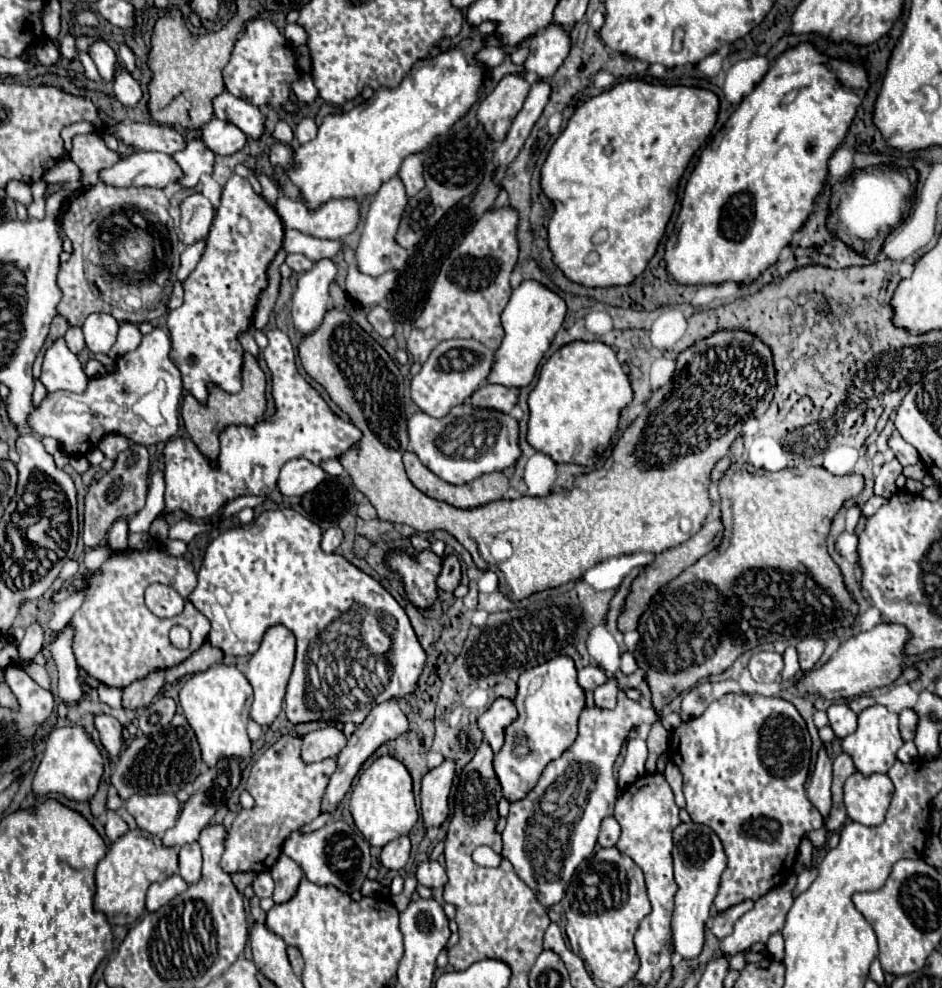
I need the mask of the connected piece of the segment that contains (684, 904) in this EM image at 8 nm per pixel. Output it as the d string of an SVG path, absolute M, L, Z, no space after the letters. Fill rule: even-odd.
M679 824L673 830L673 868L675 868L675 882L679 886L675 894L675 910L671 920L671 934L673 934L673 950L683 960L693 960L703 950L703 932L705 922L709 920L709 912L713 906L713 898L717 894L719 878L727 866L727 856L723 852L719 836L701 824Z

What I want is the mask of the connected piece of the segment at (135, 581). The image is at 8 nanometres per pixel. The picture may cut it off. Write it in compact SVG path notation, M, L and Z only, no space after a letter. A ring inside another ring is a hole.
M155 544L151 550L113 552L101 568L91 572L77 588L77 592L85 594L85 602L71 616L69 626L73 628L73 654L79 668L101 684L123 690L155 670L167 670L187 660L207 640L211 630L209 620L189 602L195 586L197 574L193 564L185 558L171 556L161 544ZM153 582L167 584L185 598L185 610L179 616L159 618L145 606L143 592ZM175 624L191 632L191 646L187 650L177 650L169 642L169 630Z

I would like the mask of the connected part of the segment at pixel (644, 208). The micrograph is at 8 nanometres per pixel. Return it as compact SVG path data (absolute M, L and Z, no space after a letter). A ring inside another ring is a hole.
M643 80L619 82L575 110L541 166L541 190L553 202L553 214L547 226L549 250L557 268L571 282L587 288L625 286L645 270L673 214L679 180L693 154L709 138L717 122L717 112L719 98L709 90L657 86ZM605 144L613 144L615 150L611 156L603 154ZM601 230L607 232L607 238L593 244L595 234Z

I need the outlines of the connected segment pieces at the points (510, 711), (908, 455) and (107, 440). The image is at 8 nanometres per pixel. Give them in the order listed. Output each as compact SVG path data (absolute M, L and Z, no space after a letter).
M497 698L491 704L491 708L479 716L479 720L477 720L479 730L483 732L485 740L493 748L493 752L501 750L505 726L509 722L513 722L513 718L517 718L517 710L513 706L513 700L509 700L509 698Z
M897 430L889 438L889 448L895 452L895 458L901 462L901 466L909 466L909 464L919 462L917 450L913 450L913 446L909 446L909 442L905 442L901 438L901 434L897 434Z
M107 434L105 438L101 438L99 442L99 450L107 456L107 458L115 458L119 452L123 452L129 446L129 440L121 434Z

